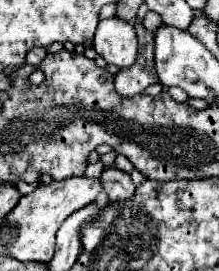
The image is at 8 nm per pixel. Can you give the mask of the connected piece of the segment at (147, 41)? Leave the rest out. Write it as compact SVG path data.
M136 25L136 35L138 35L138 59L132 67L120 69L114 85L116 93L122 97L132 97L138 93L144 93L144 89L152 83L156 83L154 71L154 35L144 31L142 25Z

